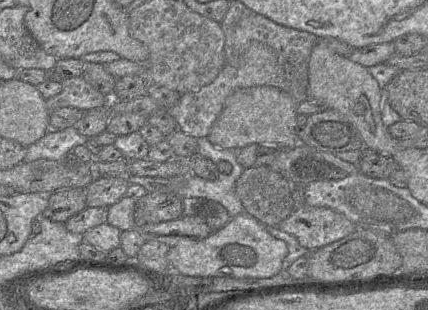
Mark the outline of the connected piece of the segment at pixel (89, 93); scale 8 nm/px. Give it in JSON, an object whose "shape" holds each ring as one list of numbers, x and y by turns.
{"shape":[[83,76,60,81,62,91,58,95,46,100,49,114,50,111,63,107,88,112,104,106,107,102,107,98,92,87]]}

